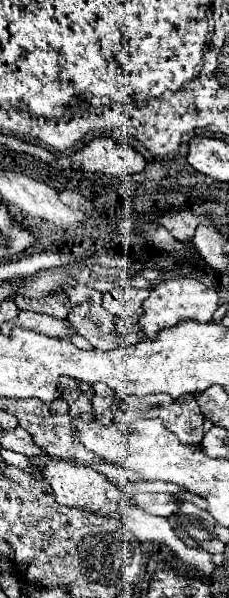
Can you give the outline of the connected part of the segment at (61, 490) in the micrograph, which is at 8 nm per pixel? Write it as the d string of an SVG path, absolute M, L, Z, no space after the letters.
M51 459L43 469L43 477L53 487L55 499L59 505L77 507L81 511L89 511L89 513L101 515L101 517L115 517L117 515L117 507L119 507L123 493L111 481L107 481L107 477L93 471L91 467L63 461L63 459Z

